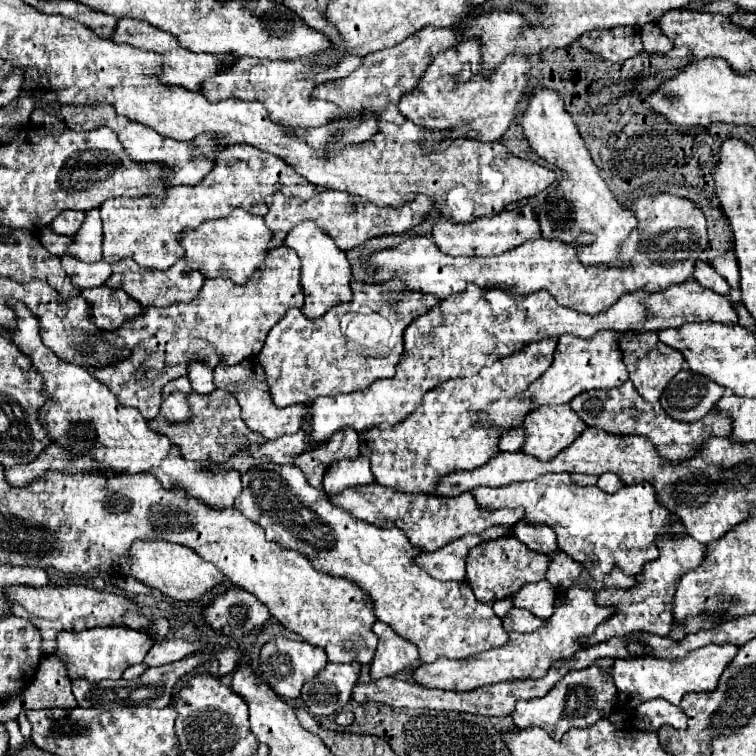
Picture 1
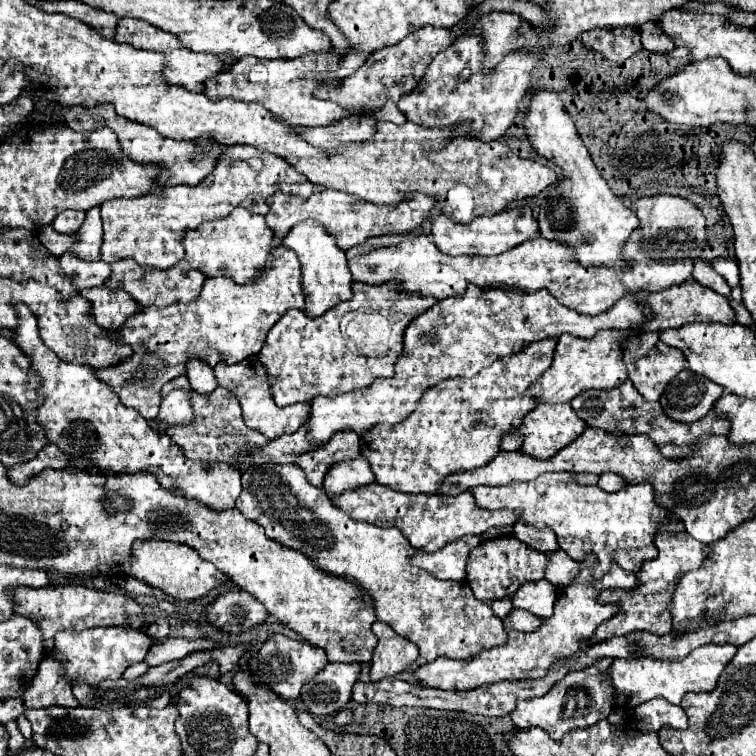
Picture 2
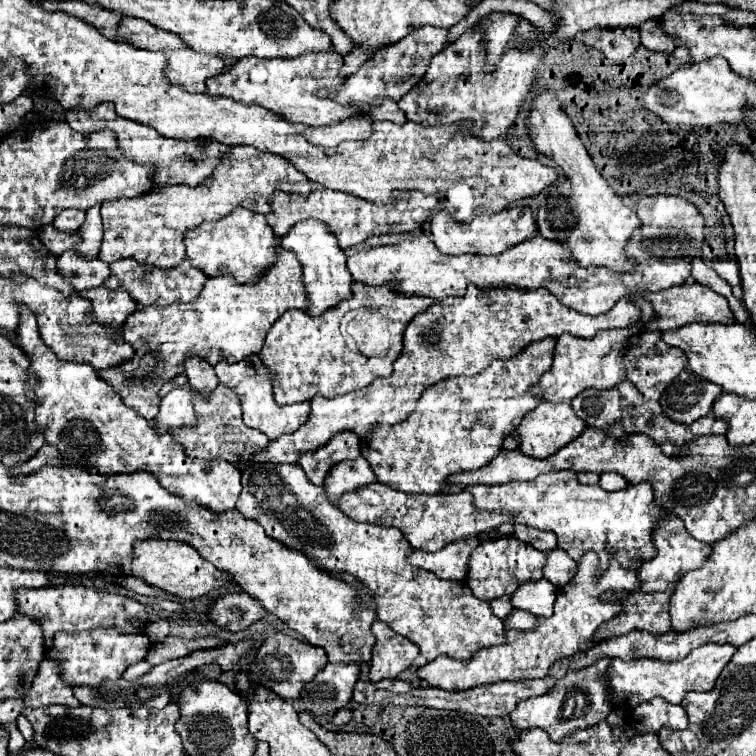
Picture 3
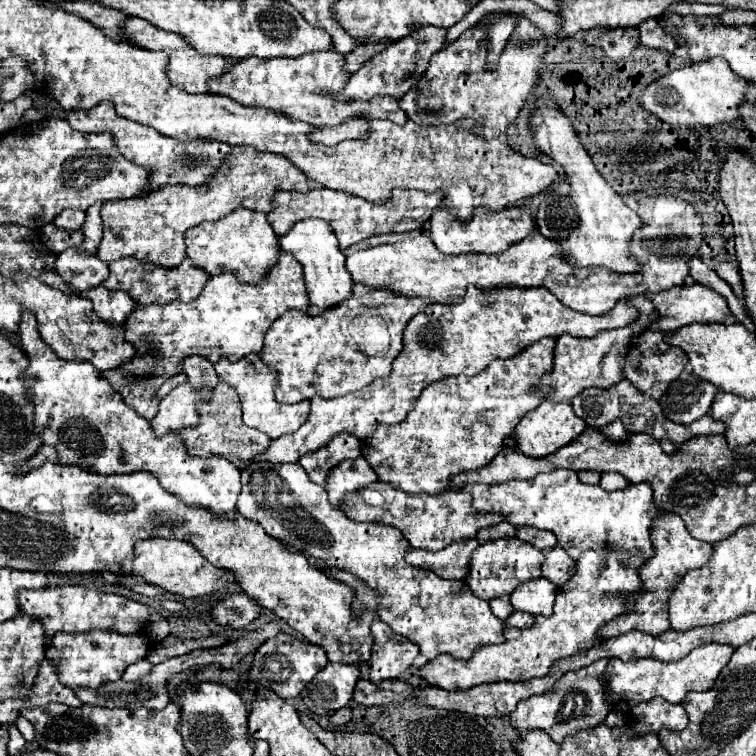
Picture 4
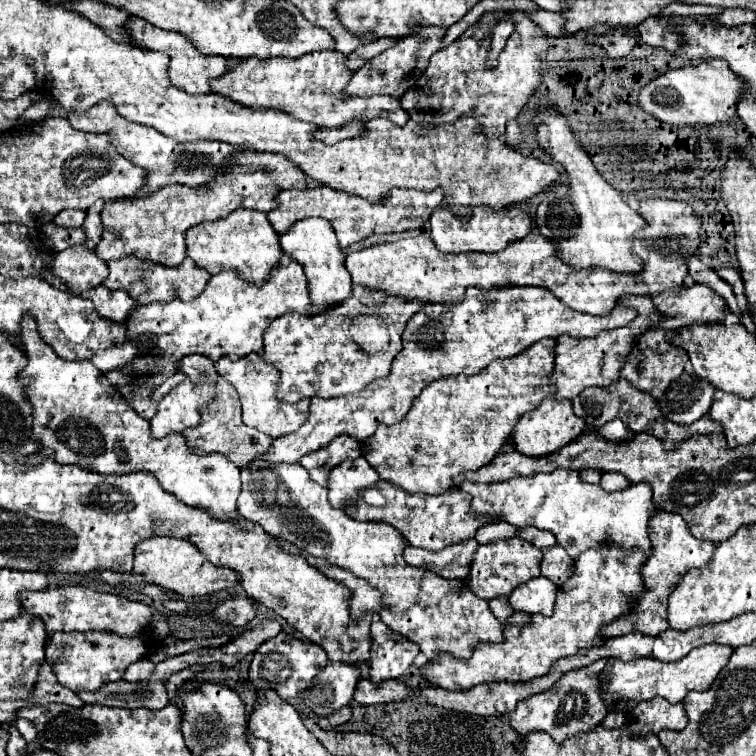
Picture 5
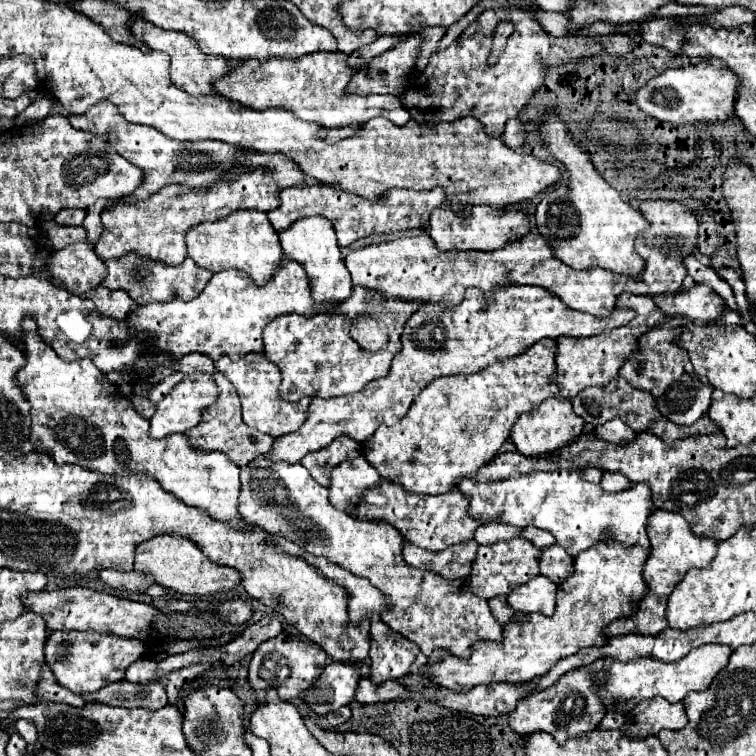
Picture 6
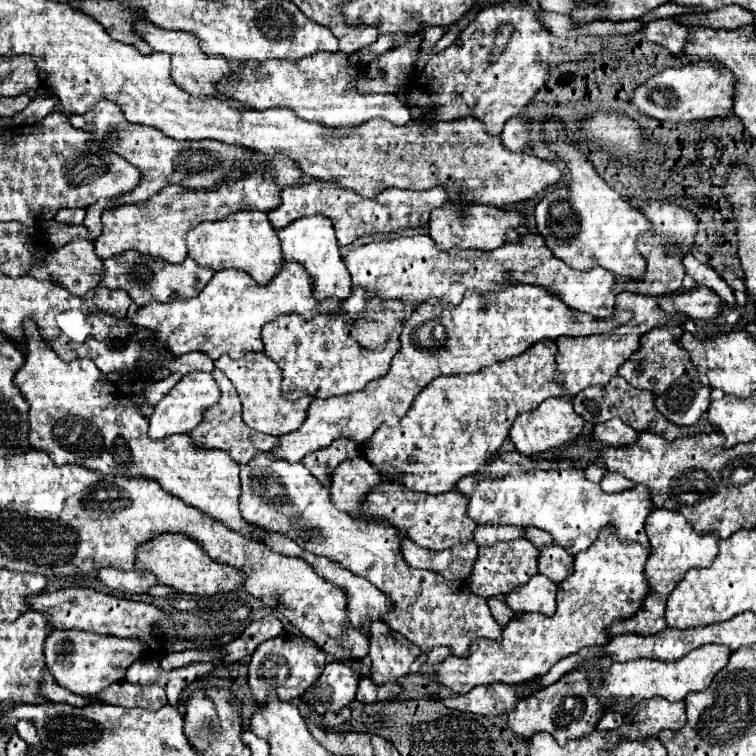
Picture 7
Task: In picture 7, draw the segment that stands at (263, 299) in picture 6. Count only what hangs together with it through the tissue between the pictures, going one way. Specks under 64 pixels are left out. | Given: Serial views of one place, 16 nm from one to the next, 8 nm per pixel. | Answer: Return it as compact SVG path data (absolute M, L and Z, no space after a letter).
M284 260L282 270L276 272L276 276L266 286L258 286L248 274L240 270L222 270L212 276L212 280L196 298L140 306L132 314L130 322L138 330L150 330L156 336L156 344L176 358L188 352L204 352L212 360L218 360L222 354L238 360L248 352L264 350L260 336L262 328L278 316L298 314L312 318L318 314L340 312L340 306L340 300L314 302L312 280L304 272L304 266Z

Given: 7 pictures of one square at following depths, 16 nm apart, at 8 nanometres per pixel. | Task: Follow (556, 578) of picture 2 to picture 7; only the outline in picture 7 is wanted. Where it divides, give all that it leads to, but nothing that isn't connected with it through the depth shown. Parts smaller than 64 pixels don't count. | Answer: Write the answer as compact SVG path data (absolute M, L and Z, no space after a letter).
M556 544L550 548L540 550L540 560L538 560L540 574L548 576L556 584L560 584L564 578L568 578L574 572L574 558L568 556L568 552Z

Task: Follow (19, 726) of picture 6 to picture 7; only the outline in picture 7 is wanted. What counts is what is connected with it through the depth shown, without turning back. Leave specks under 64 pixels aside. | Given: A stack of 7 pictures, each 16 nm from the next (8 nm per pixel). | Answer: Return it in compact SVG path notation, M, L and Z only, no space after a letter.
M20 720L18 724L16 724L16 732L18 732L18 736L22 738L22 740L26 740L26 744L32 744L32 746L36 746L40 740L38 740L38 734L36 734L36 728L34 728L34 724L32 722L28 722L28 720Z

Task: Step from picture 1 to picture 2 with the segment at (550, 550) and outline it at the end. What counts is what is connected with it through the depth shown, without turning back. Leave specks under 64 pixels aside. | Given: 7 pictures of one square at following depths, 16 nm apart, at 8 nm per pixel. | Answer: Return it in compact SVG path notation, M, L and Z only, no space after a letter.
M514 524L514 536L536 552L550 554L558 550L556 534L550 528L532 528L528 524Z

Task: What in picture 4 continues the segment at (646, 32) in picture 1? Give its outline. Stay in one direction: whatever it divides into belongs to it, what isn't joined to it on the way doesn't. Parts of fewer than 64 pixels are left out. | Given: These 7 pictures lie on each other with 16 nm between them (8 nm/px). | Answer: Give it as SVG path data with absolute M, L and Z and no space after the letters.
M652 18L652 20L646 20L644 24L638 26L640 30L640 42L648 48L654 48L654 50L666 50L666 52L674 52L678 48L676 44L676 36L668 34L664 30L664 20L662 18Z

